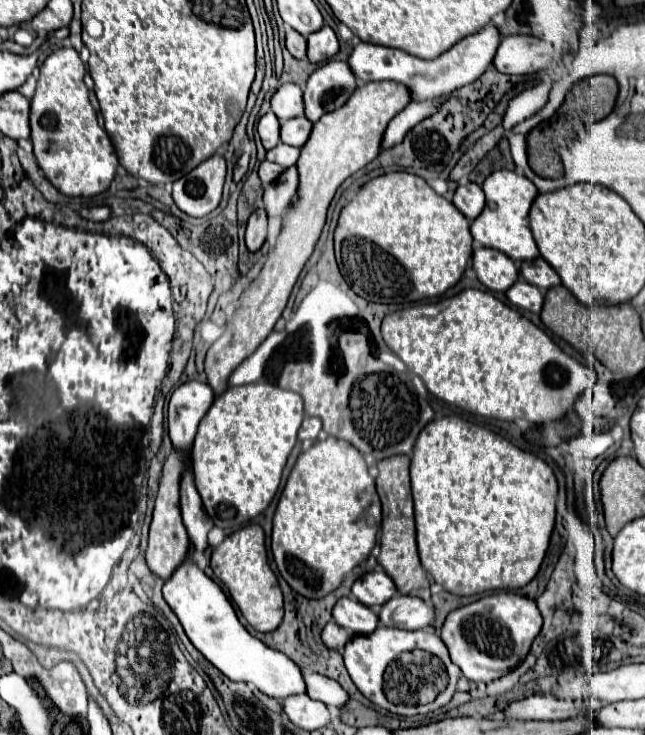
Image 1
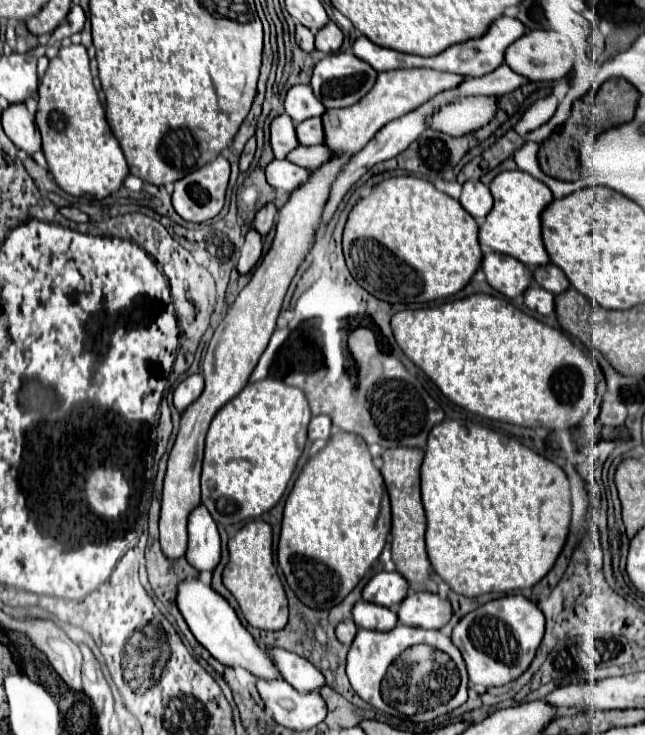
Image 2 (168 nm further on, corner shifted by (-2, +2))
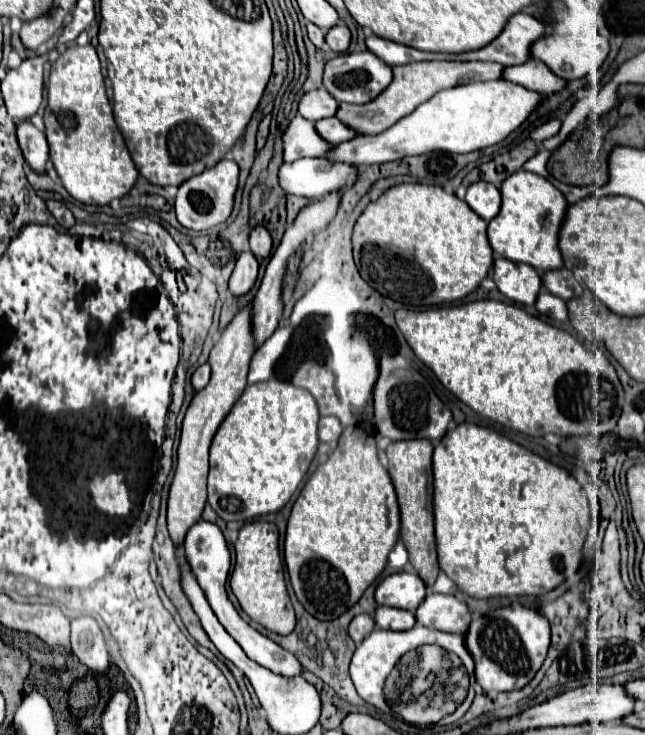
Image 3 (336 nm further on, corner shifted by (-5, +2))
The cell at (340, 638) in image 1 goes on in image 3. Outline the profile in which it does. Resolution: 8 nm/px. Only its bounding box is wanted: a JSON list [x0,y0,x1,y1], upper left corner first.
[349,614,375,646]

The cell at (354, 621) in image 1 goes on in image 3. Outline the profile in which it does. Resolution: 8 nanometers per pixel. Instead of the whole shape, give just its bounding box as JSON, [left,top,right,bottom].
[375,606,417,630]

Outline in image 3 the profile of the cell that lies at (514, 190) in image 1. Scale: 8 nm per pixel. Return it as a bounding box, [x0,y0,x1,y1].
[487,170,569,272]

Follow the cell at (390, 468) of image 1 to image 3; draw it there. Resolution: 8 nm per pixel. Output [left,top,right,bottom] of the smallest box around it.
[387,440,439,586]

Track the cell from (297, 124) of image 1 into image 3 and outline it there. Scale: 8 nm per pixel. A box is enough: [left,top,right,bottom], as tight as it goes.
[315,118,359,144]

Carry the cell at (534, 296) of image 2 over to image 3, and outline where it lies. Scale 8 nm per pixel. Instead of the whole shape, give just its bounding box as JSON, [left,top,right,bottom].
[537,292,567,320]

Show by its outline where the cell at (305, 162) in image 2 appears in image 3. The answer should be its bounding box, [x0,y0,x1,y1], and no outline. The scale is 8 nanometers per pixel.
[327,80,545,166]

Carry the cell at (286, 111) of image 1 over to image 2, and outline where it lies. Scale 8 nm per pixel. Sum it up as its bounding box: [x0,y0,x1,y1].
[284,84,324,122]

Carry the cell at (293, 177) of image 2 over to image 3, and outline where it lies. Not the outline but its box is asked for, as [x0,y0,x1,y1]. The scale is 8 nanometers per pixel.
[279,158,359,200]

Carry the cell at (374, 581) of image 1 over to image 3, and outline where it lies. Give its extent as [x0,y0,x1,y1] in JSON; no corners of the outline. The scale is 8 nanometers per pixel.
[375,572,427,612]

